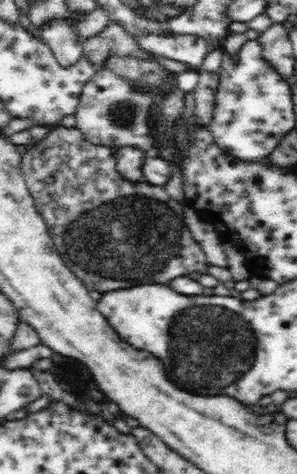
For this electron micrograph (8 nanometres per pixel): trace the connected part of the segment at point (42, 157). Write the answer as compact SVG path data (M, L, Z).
M60 126L50 131L40 142L33 143L33 147L23 153L23 161L21 161L21 171L27 179L27 187L30 194L34 197L35 207L37 211L46 220L47 229L53 239L54 245L57 247L61 259L64 260L66 266L85 284L89 291L99 291L105 293L107 291L117 291L117 289L125 289L127 283L131 281L131 285L145 285L145 283L169 283L175 277L181 275L189 275L193 271L205 271L207 267L206 254L199 246L197 241L193 240L190 229L184 222L185 204L171 198L165 188L159 185L151 185L146 181L127 181L120 176L116 170L116 159L114 156L114 147L105 147L95 145L89 142L79 129L67 128Z

